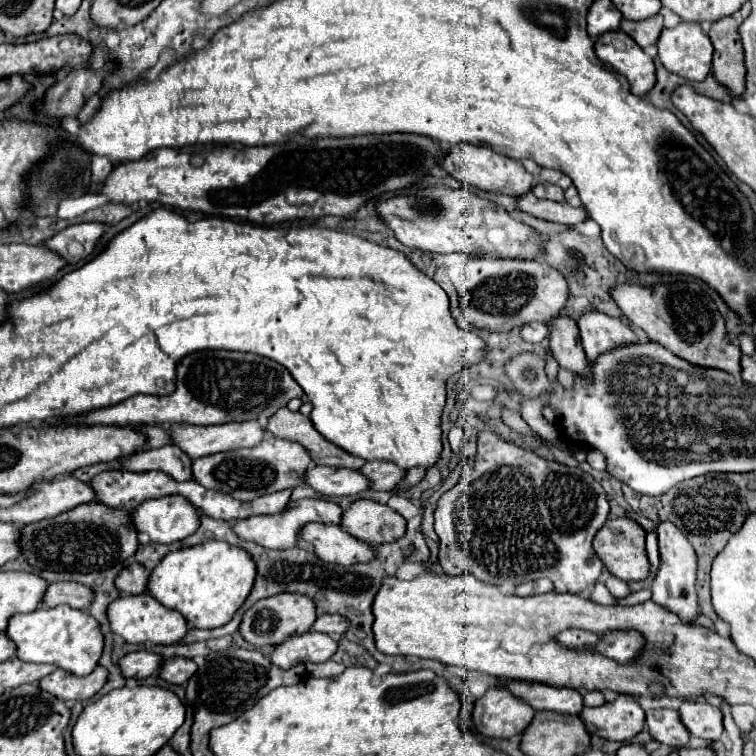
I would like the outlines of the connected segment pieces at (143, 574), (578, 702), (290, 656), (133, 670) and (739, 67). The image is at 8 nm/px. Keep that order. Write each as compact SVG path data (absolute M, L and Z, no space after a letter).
M138 562L128 564L116 578L116 588L122 594L144 594L148 590L150 570Z
M500 682L500 686L506 686L512 694L520 696L526 704L530 704L534 710L552 710L562 714L578 714L584 704L582 696L572 688L550 688L536 682Z
M310 630L300 636L292 636L278 644L270 654L270 660L280 668L290 668L302 662L326 662L338 650L338 642L328 634Z
M142 650L142 652L130 652L120 660L120 668L122 674L126 678L136 678L136 680L144 680L152 674L156 674L160 670L160 664L164 662L164 658L160 654Z
M722 18L712 24L708 32L714 46L712 74L720 84L724 84L732 96L744 92L744 52L738 36L738 24L734 18Z

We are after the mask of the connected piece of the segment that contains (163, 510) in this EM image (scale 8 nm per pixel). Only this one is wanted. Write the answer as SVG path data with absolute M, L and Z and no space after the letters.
M162 496L160 500L148 500L132 512L136 530L140 534L148 534L152 542L162 542L162 544L180 542L180 540L192 536L200 528L200 516L202 514L196 512L196 508L192 508L188 504L188 500L184 500L184 496Z

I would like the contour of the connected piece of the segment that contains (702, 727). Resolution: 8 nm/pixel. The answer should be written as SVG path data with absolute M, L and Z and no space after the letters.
M682 702L678 712L692 736L704 740L718 740L724 732L722 710L714 708L708 702Z

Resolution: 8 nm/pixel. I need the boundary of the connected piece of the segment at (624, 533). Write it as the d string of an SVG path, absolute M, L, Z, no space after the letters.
M628 516L616 518L616 520L606 520L604 526L600 528L600 532L596 532L592 544L594 544L596 554L604 562L604 566L616 578L630 582L630 580L644 580L648 576L650 564L648 564L648 556L646 556L646 532L636 520L632 520Z

